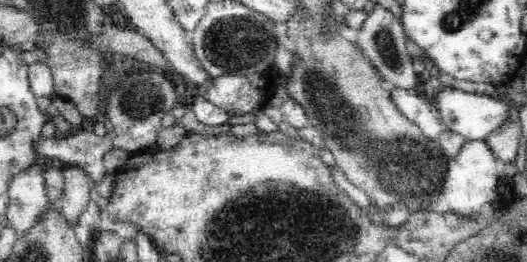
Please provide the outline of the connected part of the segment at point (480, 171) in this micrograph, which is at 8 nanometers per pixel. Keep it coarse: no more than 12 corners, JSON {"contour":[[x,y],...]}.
{"contour":[[485,139],[449,158],[448,210],[470,218],[499,198],[498,160]]}

